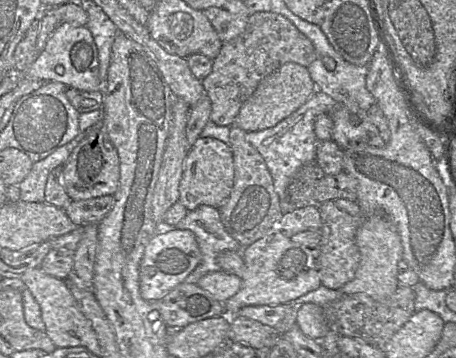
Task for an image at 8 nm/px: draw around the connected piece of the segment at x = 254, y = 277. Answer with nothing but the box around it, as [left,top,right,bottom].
[224,204,323,316]

